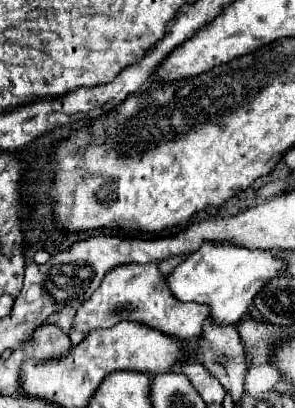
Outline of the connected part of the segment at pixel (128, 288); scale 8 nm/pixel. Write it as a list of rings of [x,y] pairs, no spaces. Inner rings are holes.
[[[126,263],[110,269],[100,287],[94,291],[94,295],[84,301],[76,309],[76,317],[72,321],[72,329],[90,333],[94,329],[106,329],[112,327],[118,321],[136,321],[142,325],[148,325],[152,329],[164,331],[168,335],[180,335],[180,339],[200,337],[204,321],[212,317],[208,311],[210,307],[202,303],[182,303],[178,301],[170,291],[166,277],[160,273],[158,263]]]

